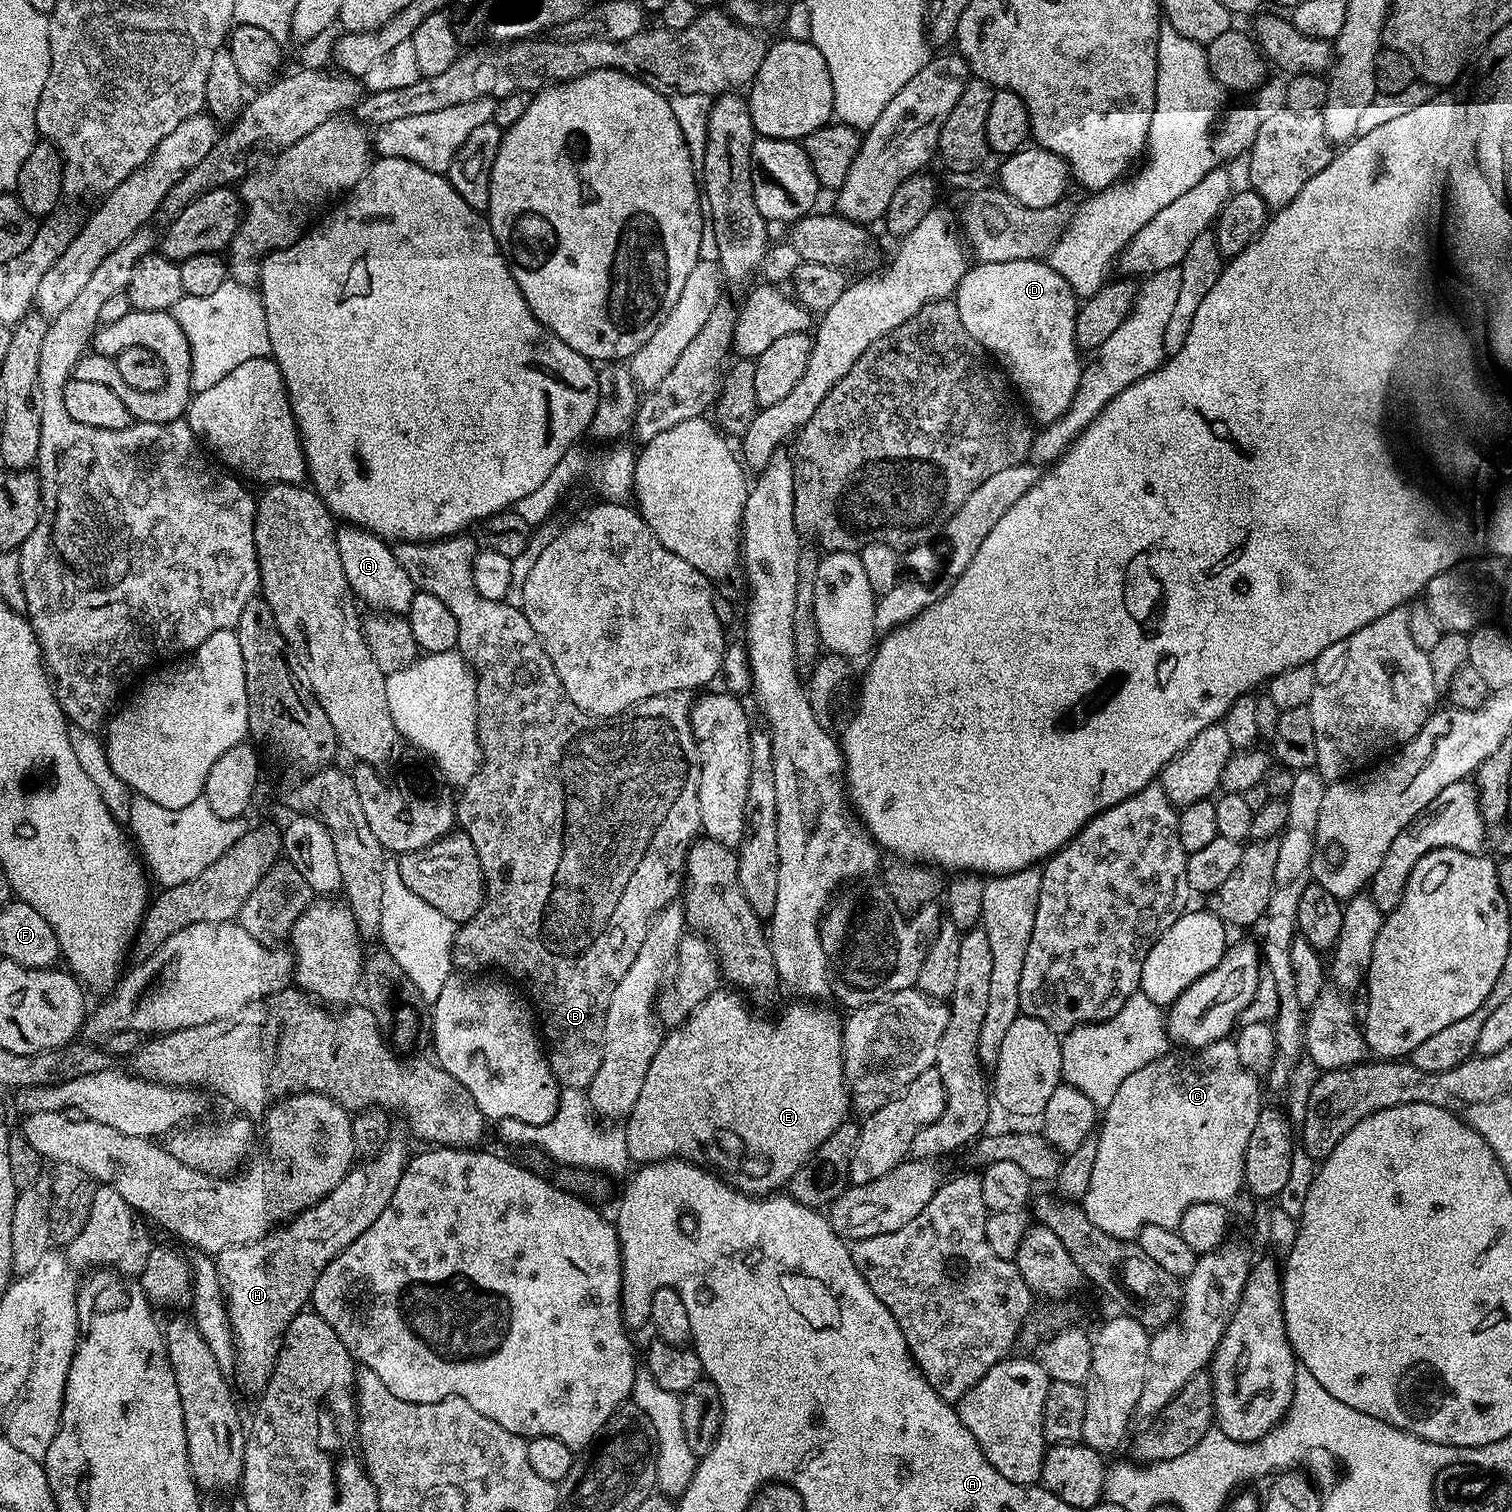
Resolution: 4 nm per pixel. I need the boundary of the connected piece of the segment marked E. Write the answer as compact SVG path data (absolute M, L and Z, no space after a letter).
M717 990L714 994L710 994L710 998L706 998L706 1002L702 1002L702 1006L698 1006L695 1012L684 1021L683 1024L675 1027L672 1032L663 1037L660 1041L660 1049L658 1054L654 1054L654 1062L650 1062L650 1070L646 1072L646 1083L642 1085L642 1094L638 1098L638 1102L634 1102L634 1110L626 1118L626 1123L623 1125L624 1133L626 1134L626 1146L628 1147L629 1161L635 1162L637 1165L656 1164L659 1160L690 1160L693 1162L703 1161L703 1156L724 1156L724 1172L722 1171L722 1179L732 1188L737 1188L740 1192L744 1192L747 1196L755 1196L757 1198L767 1198L773 1194L779 1193L781 1190L787 1189L791 1185L794 1174L798 1174L798 1170L803 1164L807 1164L811 1160L813 1154L822 1146L822 1142L826 1142L826 1138L830 1138L830 1134L834 1134L834 1130L838 1130L840 1124L845 1123L849 1119L850 1113L850 1093L848 1091L848 1082L844 1078L844 1030L842 1027L841 1017L836 1017L834 1013L824 1006L817 1006L812 1002L796 1002L800 1004L792 1004L777 1020L763 1020L760 1016L755 1016L746 1003L745 997L736 990Z

